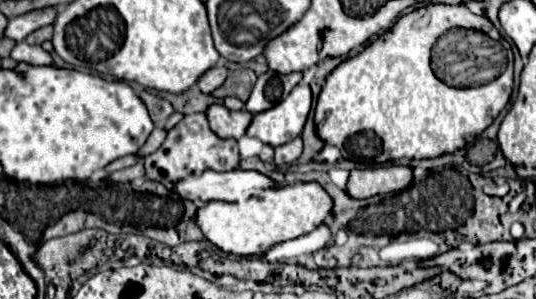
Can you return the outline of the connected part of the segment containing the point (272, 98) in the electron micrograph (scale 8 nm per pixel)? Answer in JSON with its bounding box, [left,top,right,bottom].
[246,72,302,114]

